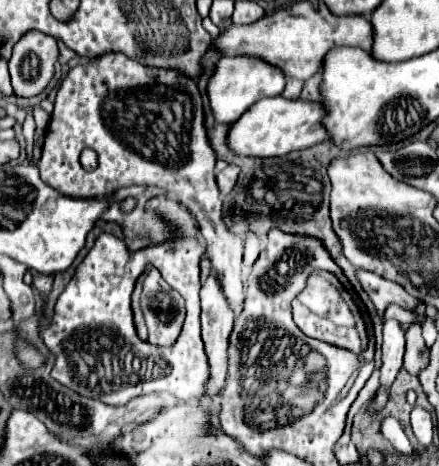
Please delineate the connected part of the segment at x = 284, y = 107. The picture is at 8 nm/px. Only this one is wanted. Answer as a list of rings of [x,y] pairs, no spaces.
[[[283,96],[257,100],[229,130],[229,146],[241,156],[283,156],[293,150],[305,150],[313,144],[327,140],[327,130],[323,126],[321,102],[287,100]]]

